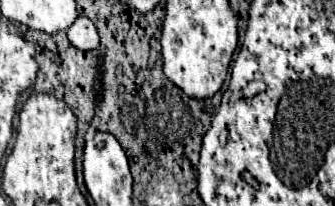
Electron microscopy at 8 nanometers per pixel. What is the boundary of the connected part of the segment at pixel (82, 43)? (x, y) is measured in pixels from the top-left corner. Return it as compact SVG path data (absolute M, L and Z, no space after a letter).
M77 17L77 21L67 29L67 35L69 35L69 41L81 51L99 49L97 27L87 17Z

